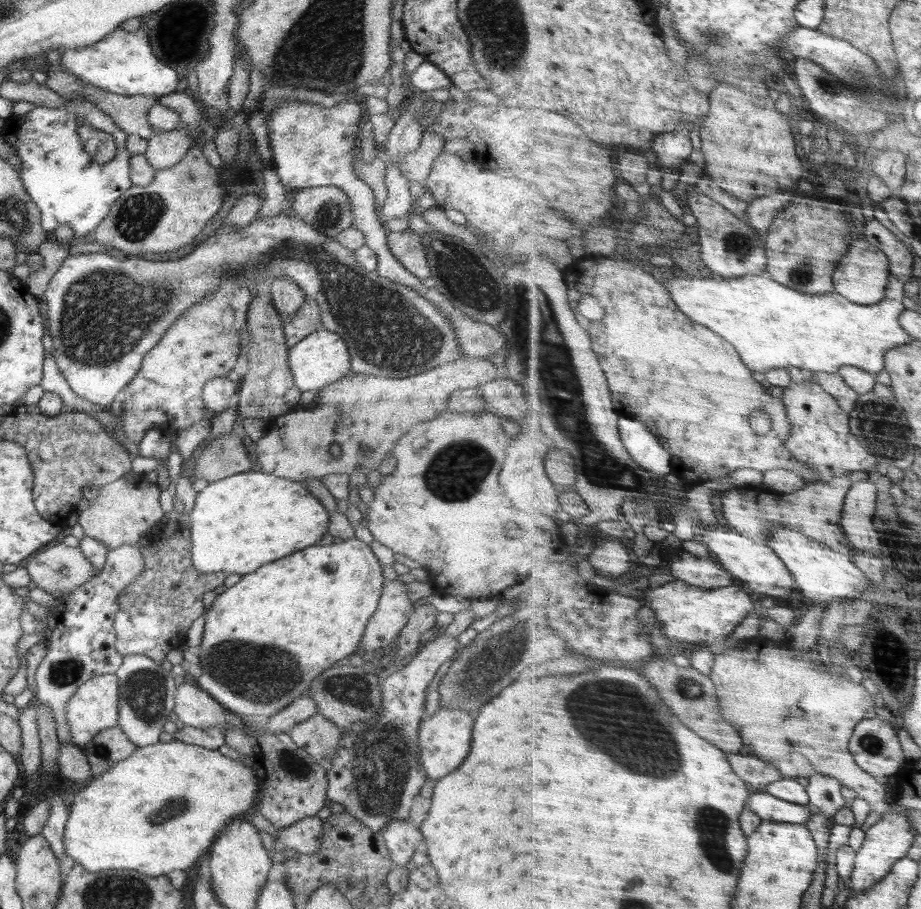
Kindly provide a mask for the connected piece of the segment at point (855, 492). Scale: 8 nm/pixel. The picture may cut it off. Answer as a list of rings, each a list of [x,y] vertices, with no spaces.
[[[870,479],[853,484],[849,492],[842,526],[854,548],[862,553],[870,552],[884,560],[880,532],[876,530],[874,515],[878,508],[879,488]]]

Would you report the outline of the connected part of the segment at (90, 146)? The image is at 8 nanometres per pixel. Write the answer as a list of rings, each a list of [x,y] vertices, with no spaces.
[[[84,123],[76,129],[84,150],[97,163],[110,162],[116,156],[116,143],[114,137],[100,129],[91,127]]]

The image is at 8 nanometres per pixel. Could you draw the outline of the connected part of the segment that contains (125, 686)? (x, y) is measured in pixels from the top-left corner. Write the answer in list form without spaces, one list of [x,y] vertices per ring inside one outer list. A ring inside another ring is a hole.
[[[131,654],[122,659],[116,670],[118,680],[118,728],[134,747],[156,744],[164,732],[164,724],[175,707],[176,684],[174,675],[156,664],[149,656]]]

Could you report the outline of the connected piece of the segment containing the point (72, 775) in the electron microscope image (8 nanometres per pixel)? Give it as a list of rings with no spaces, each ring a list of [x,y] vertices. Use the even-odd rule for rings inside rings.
[[[72,742],[60,743],[57,766],[64,778],[77,783],[94,778],[84,752]]]

